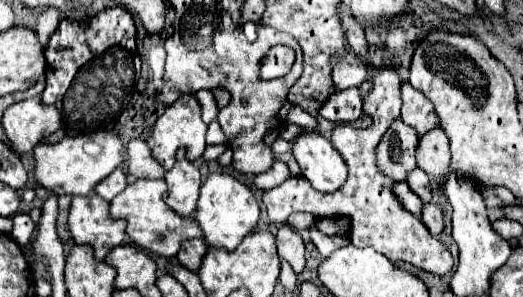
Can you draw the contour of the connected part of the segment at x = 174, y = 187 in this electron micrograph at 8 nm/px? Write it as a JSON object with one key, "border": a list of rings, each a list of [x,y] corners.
{"border":[[[184,150],[176,154],[176,164],[170,172],[166,172],[168,190],[164,194],[164,202],[168,208],[178,212],[180,216],[188,218],[196,212],[198,190],[200,190],[200,172],[198,168],[184,160]]]}

